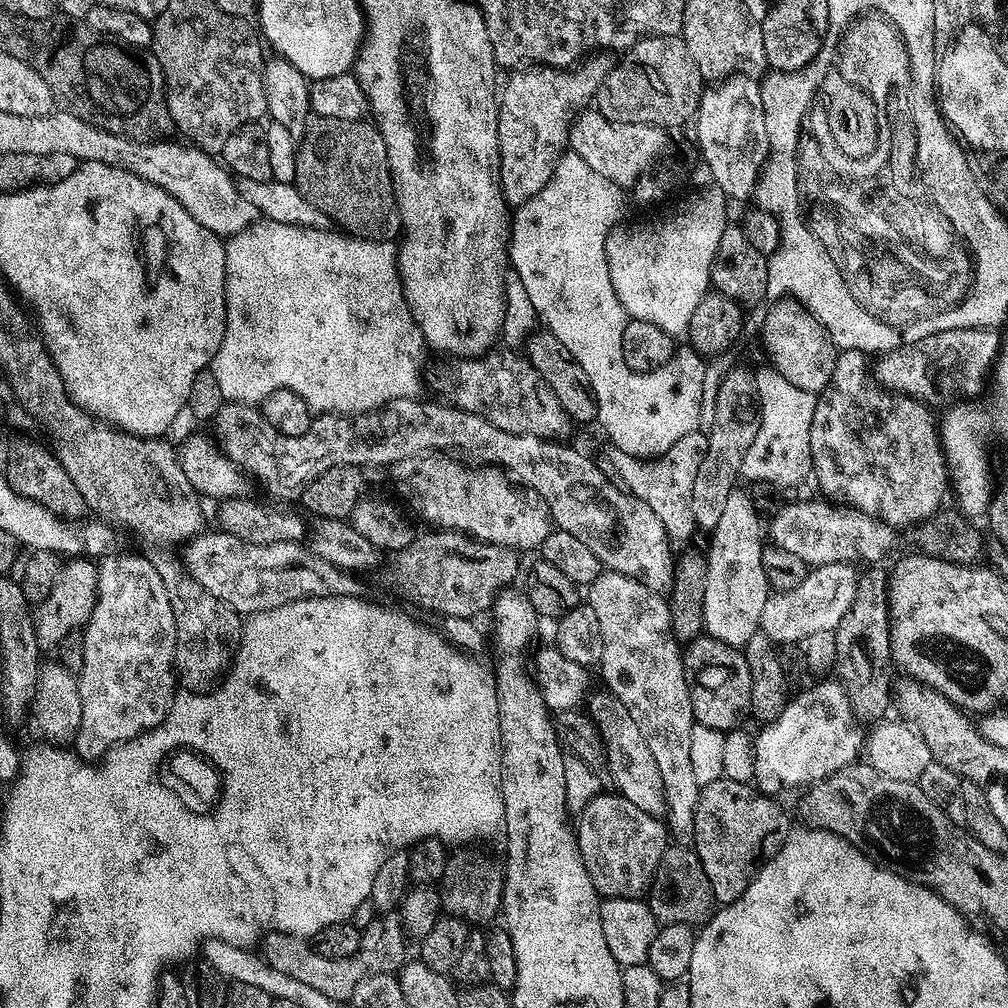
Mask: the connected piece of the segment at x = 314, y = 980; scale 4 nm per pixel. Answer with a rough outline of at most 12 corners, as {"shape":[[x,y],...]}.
{"shape":[[265,932],[258,952],[274,970],[348,1002],[368,962],[322,958],[305,937]]}

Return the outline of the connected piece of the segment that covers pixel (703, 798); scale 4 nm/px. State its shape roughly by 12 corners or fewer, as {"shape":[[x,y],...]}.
{"shape":[[751,783],[701,787],[694,851],[733,904],[784,845],[787,814]]}

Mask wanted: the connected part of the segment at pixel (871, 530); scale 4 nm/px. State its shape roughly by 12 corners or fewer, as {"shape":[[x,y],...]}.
{"shape":[[820,500],[783,503],[771,543],[810,568],[878,564],[891,525]]}

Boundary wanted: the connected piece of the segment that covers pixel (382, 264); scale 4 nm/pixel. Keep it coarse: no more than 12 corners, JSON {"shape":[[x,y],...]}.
{"shape":[[227,241],[225,401],[383,409],[424,335],[397,245]]}

